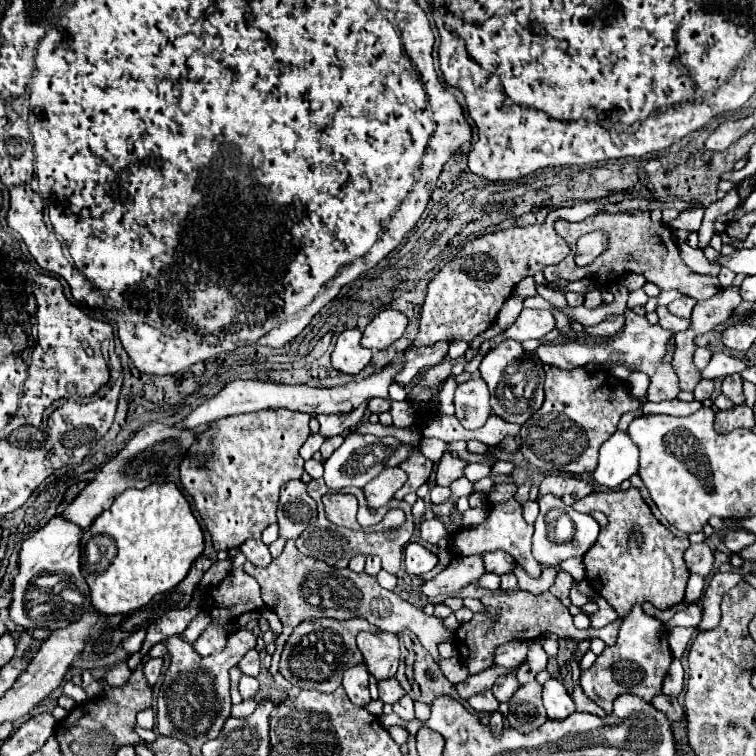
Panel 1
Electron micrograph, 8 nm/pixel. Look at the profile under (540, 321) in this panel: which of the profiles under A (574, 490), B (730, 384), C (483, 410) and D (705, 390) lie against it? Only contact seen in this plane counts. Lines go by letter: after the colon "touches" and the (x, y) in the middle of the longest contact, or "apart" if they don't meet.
A: apart
B: apart
C: apart
D: apart

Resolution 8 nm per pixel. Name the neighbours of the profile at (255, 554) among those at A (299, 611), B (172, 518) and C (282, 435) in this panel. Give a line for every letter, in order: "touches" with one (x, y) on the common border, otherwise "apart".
A: touches (257, 566)
B: apart
C: touches (248, 539)

